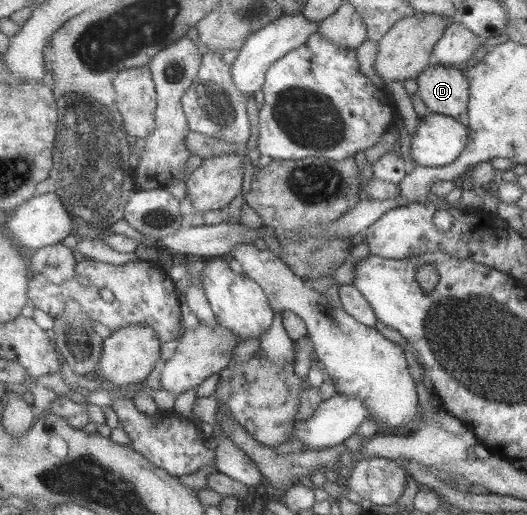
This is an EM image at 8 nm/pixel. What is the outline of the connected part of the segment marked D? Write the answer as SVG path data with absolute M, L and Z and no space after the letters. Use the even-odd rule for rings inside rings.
M432 62L424 71L420 71L420 75L414 80L418 89L416 94L420 96L420 100L424 103L427 112L448 115L452 119L457 119L460 114L467 111L468 83L466 78L455 67L446 67Z

